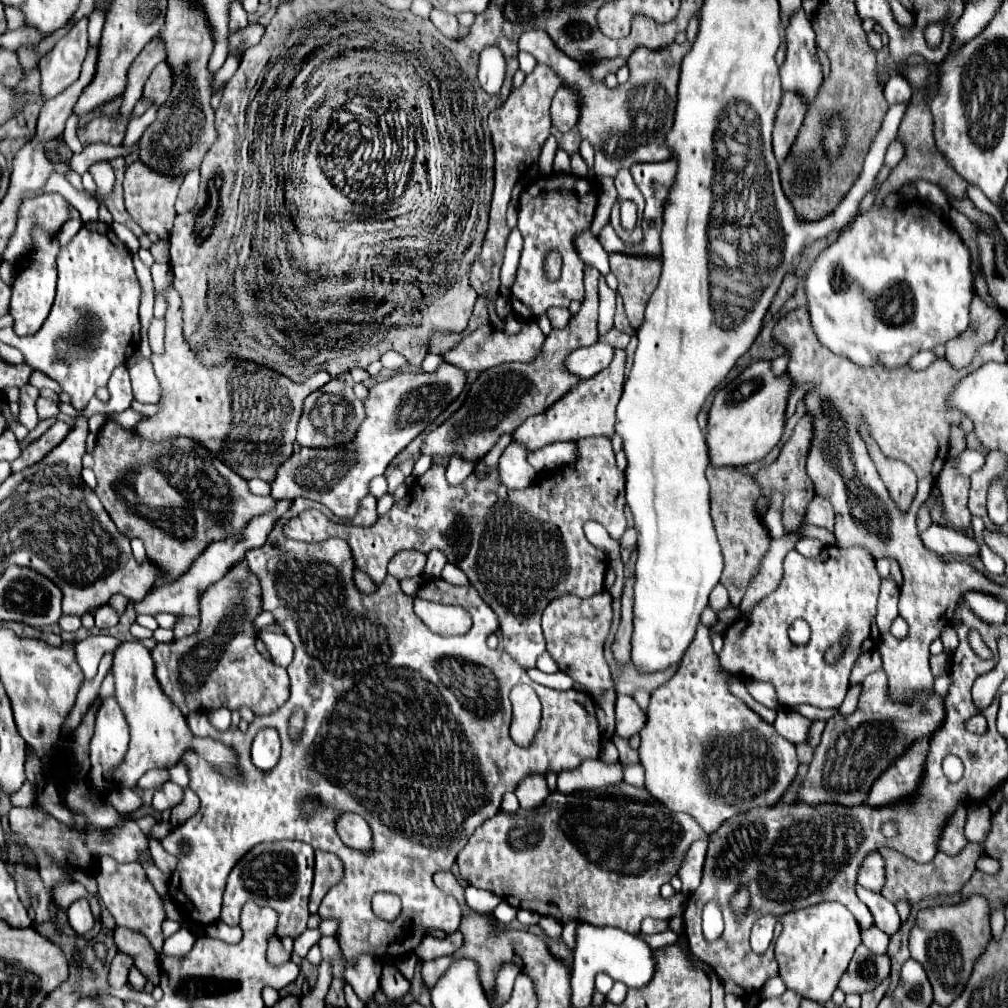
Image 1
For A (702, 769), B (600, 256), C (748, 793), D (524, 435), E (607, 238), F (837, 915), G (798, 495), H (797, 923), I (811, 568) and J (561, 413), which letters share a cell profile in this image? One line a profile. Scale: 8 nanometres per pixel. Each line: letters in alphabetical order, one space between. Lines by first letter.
A C
B
D J
E
F H
G
I

